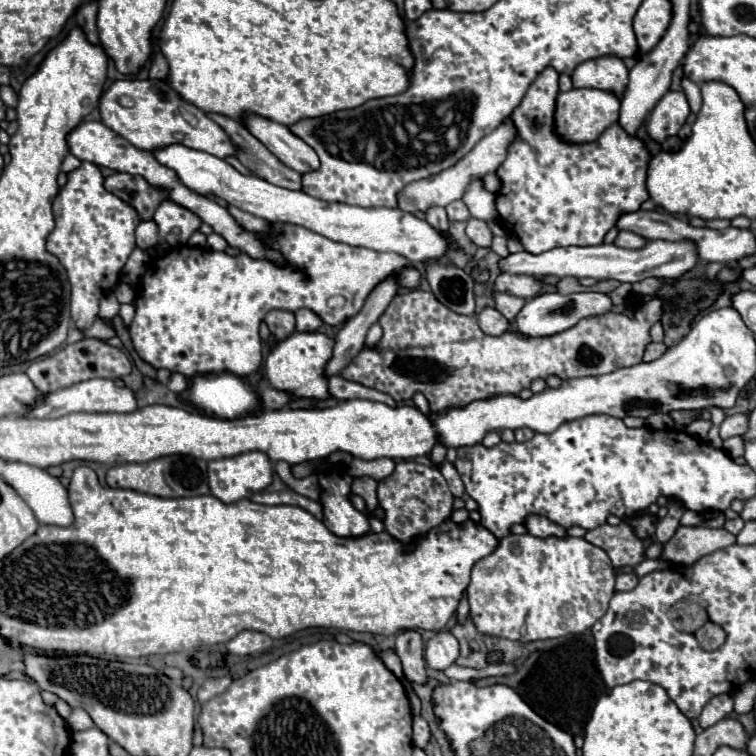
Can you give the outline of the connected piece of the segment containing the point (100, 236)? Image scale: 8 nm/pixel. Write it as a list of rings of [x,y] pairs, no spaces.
[[[83,162],[69,174],[67,184],[53,202],[53,214],[57,226],[47,238],[47,250],[65,266],[71,282],[71,318],[79,330],[87,330],[97,318],[99,298],[107,290],[107,276],[109,288],[115,288],[121,268],[135,248],[139,218],[129,204],[103,188],[103,174],[91,162]]]

